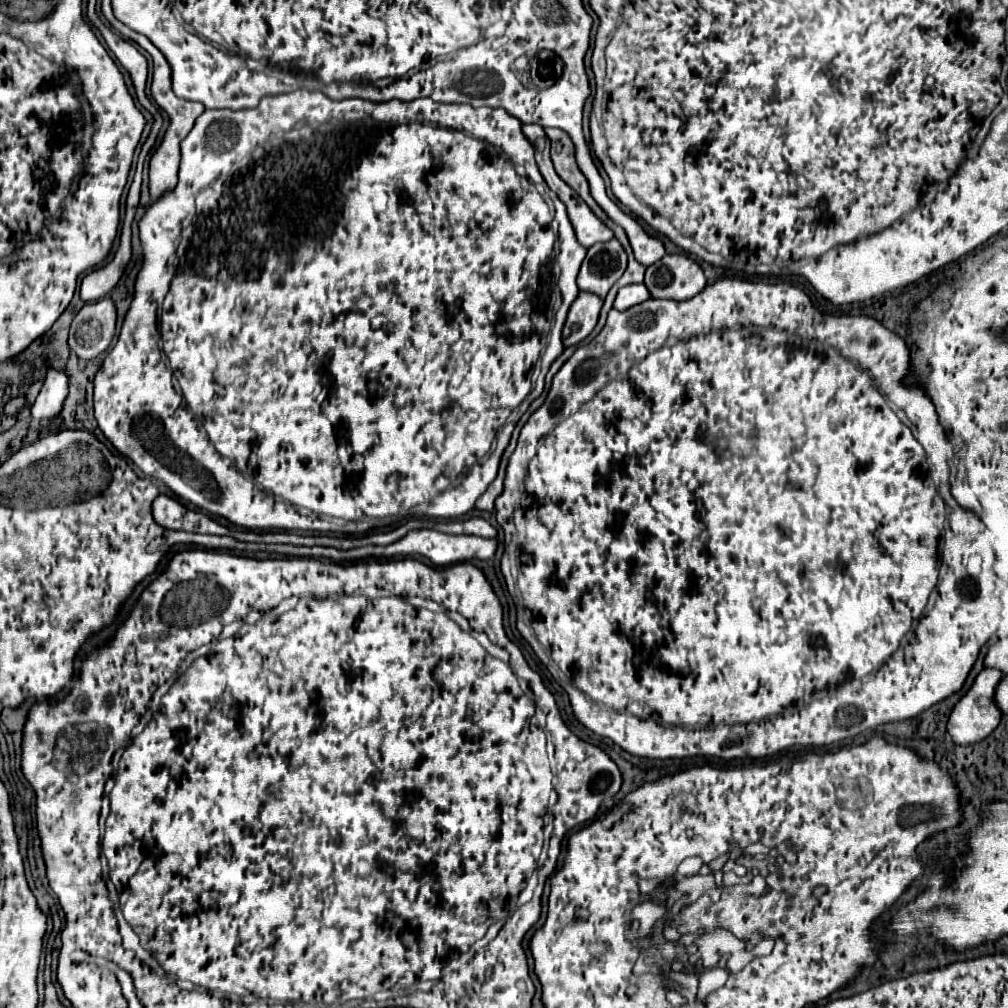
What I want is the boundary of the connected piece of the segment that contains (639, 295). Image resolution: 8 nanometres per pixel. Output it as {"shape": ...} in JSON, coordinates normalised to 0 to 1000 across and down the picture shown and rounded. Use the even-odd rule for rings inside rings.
{"shape":[[[626,282],[626,284],[618,284],[610,296],[610,306],[612,308],[622,308],[630,302],[636,302],[640,298],[644,298],[644,288],[640,282]]]}

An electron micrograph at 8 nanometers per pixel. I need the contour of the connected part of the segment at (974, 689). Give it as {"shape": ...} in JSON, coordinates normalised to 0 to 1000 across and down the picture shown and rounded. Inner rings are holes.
{"shape":[[[977,663],[961,683],[961,687],[947,698],[941,716],[939,716],[939,726],[943,728],[945,736],[949,738],[967,738],[977,734],[993,716],[993,704],[987,698],[987,685],[995,673],[993,665],[981,665]]]}

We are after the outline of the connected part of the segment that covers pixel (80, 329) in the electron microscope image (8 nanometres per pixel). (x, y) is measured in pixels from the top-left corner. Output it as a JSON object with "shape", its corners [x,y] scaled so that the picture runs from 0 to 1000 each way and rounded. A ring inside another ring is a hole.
{"shape":[[[102,296],[92,302],[84,302],[70,319],[68,343],[70,347],[82,355],[94,355],[106,347],[112,331],[114,331],[116,310],[110,296]]]}

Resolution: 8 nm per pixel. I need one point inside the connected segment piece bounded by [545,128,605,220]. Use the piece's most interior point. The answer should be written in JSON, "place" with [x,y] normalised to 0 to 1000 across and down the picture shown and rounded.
{"place":[558,147]}

